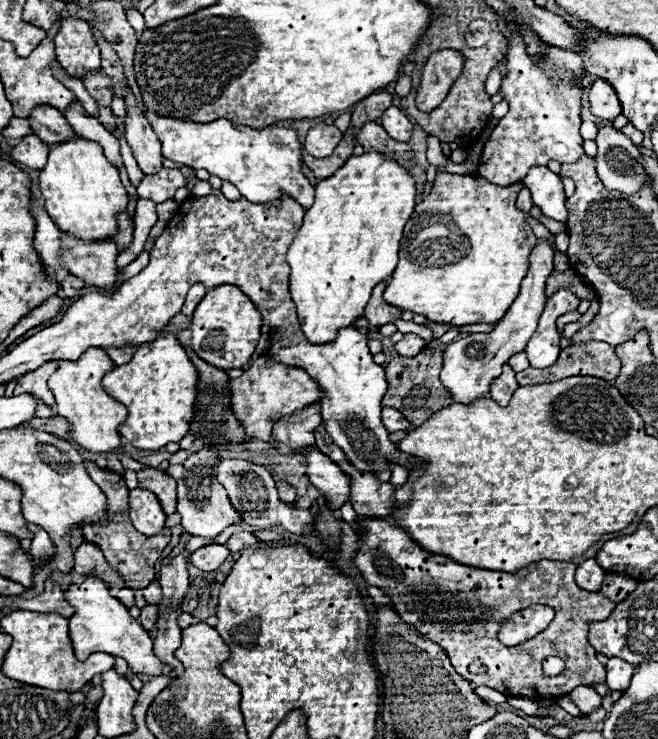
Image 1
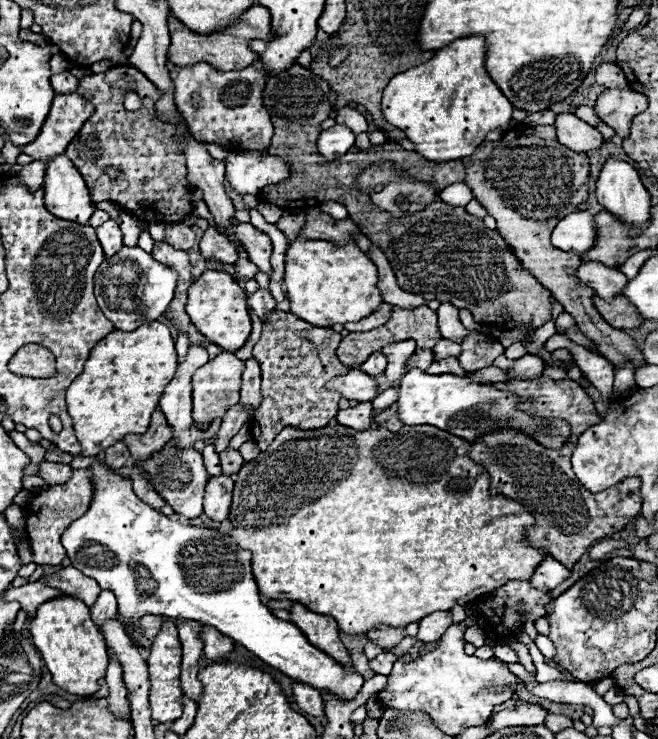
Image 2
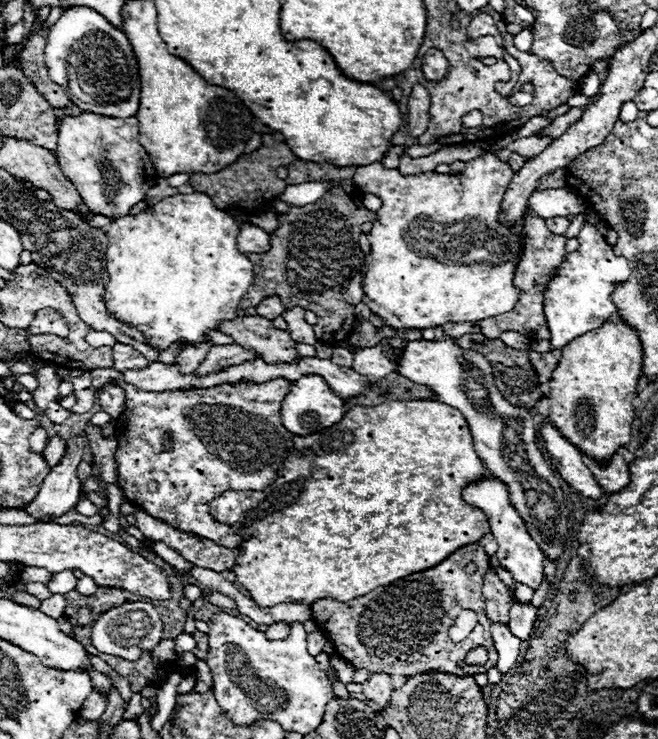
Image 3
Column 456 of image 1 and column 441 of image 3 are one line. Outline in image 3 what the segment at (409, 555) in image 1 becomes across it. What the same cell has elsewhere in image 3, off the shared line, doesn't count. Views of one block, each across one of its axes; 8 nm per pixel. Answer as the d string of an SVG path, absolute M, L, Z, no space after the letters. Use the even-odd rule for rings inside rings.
M468 544L460 552L452 552L444 564L430 568L428 572L416 572L400 578L388 586L380 586L348 604L340 604L330 598L316 600L310 610L318 628L334 642L334 650L354 668L366 668L370 672L386 672L398 676L416 676L428 670L440 670L446 674L468 676L482 674L496 666L498 654L490 634L490 620L484 612L484 572L488 570L488 556L480 544ZM470 560L478 560L476 574L466 574L464 568ZM470 608L478 614L478 626L462 642L448 638L448 628L454 624L460 610ZM472 646L486 646L490 660L484 668L458 668L456 660L464 658Z

